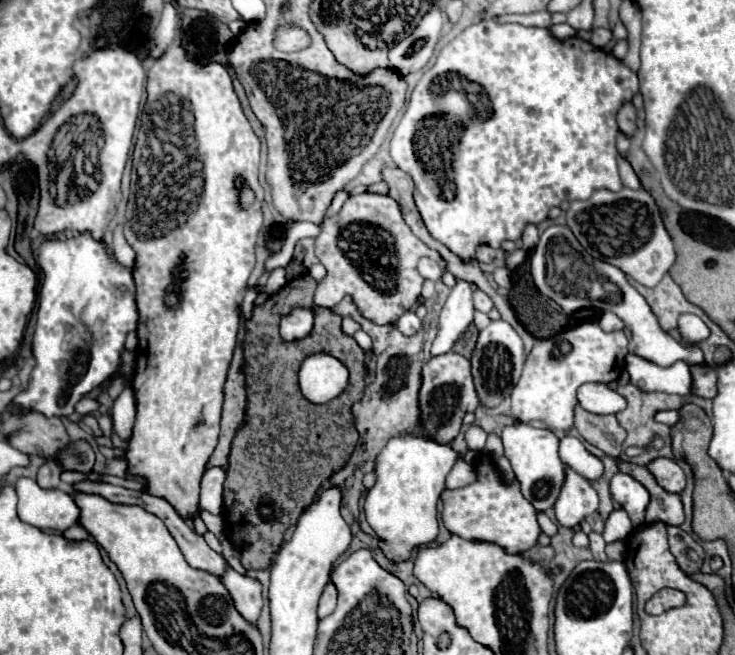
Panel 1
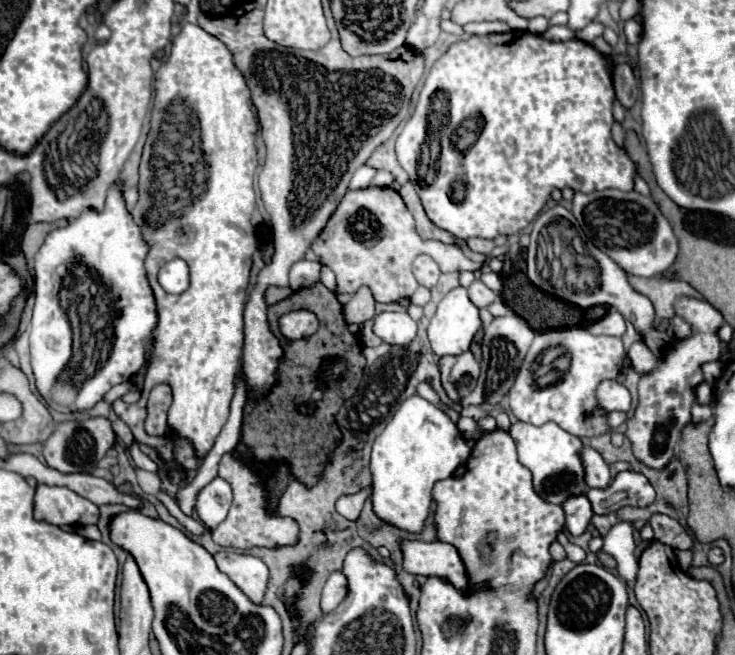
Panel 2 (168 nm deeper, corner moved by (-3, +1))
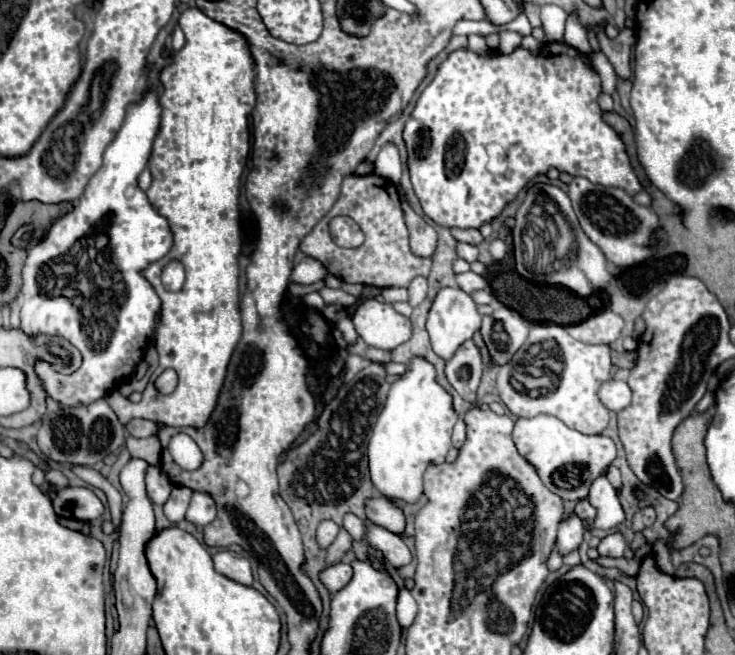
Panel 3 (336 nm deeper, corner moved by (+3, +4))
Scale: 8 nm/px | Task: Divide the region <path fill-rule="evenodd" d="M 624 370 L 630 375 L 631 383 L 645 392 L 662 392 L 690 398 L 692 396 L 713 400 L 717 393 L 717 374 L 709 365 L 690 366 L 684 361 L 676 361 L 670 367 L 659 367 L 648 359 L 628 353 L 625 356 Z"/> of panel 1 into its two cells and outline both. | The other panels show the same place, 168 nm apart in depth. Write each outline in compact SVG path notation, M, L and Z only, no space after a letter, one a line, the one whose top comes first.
M628 353L624 370L630 375L631 383L645 392L662 392L690 398L693 392L693 377L690 365L676 361L670 367L659 367L648 359Z
M709 365L690 366L693 377L693 392L696 397L713 400L717 393L717 374Z

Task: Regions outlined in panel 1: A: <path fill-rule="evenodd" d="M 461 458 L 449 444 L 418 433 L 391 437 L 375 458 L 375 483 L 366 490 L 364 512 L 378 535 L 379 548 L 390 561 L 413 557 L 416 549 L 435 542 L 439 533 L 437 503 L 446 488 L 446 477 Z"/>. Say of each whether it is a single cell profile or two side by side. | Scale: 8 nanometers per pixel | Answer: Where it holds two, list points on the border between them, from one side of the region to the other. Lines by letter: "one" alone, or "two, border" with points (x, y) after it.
A: one

